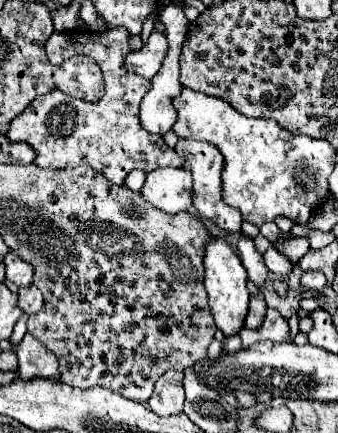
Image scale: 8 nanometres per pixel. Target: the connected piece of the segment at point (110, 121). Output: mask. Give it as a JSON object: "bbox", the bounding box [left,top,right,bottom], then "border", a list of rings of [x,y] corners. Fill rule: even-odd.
{"bbox":[8,29,184,185],"border":[[[108,29],[104,33],[94,31],[68,31],[68,33],[52,33],[46,43],[46,55],[50,63],[64,63],[74,55],[92,57],[102,73],[106,93],[100,101],[88,103],[76,97],[68,97],[60,91],[46,93],[44,97],[36,97],[20,113],[8,127],[8,139],[12,143],[26,143],[36,151],[34,163],[42,169],[66,169],[76,165],[88,165],[100,173],[104,173],[112,183],[124,185],[124,177],[132,169],[142,169],[152,173],[158,167],[182,167],[184,159],[170,149],[162,137],[152,135],[142,129],[138,119],[138,107],[142,97],[150,89],[150,81],[126,71],[124,59],[130,53],[128,47],[128,31],[124,29]]]}

